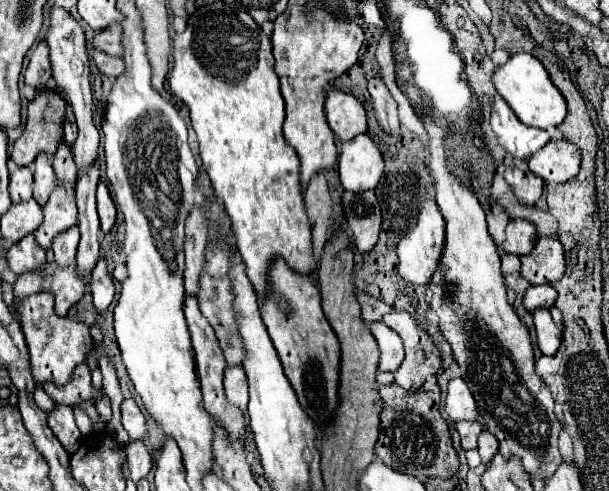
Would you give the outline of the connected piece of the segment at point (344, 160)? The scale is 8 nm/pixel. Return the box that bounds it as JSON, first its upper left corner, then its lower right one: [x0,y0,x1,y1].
[337,134,383,190]

